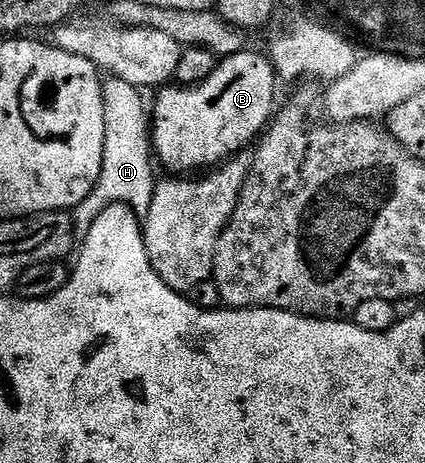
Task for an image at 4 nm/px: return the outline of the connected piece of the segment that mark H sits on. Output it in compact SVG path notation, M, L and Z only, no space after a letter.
M116 78L104 81L101 89L105 107L103 166L91 194L75 209L78 229L88 230L101 211L112 204L128 204L134 210L148 209L155 187L155 160L151 155L151 120L147 115L147 104L141 101L141 96L142 93L127 82Z

